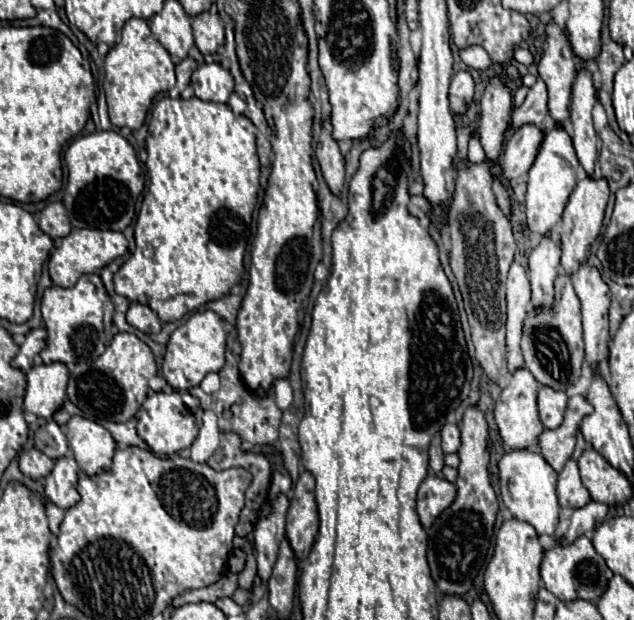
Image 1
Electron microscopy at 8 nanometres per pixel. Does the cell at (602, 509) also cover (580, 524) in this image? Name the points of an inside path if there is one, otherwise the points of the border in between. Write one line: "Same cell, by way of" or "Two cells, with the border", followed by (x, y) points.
Same cell, by way of (586, 515)

